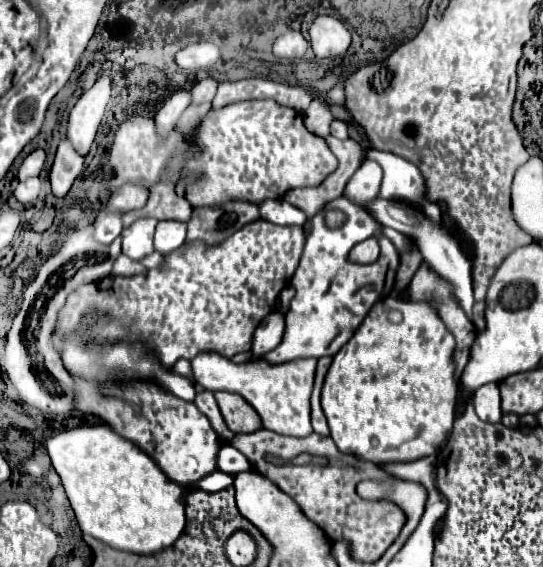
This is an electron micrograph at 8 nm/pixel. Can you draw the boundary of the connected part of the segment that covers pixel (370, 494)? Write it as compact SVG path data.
M361 481L357 485L357 493L363 499L391 499L405 511L423 511L427 503L427 489L415 481L399 481L399 483Z

